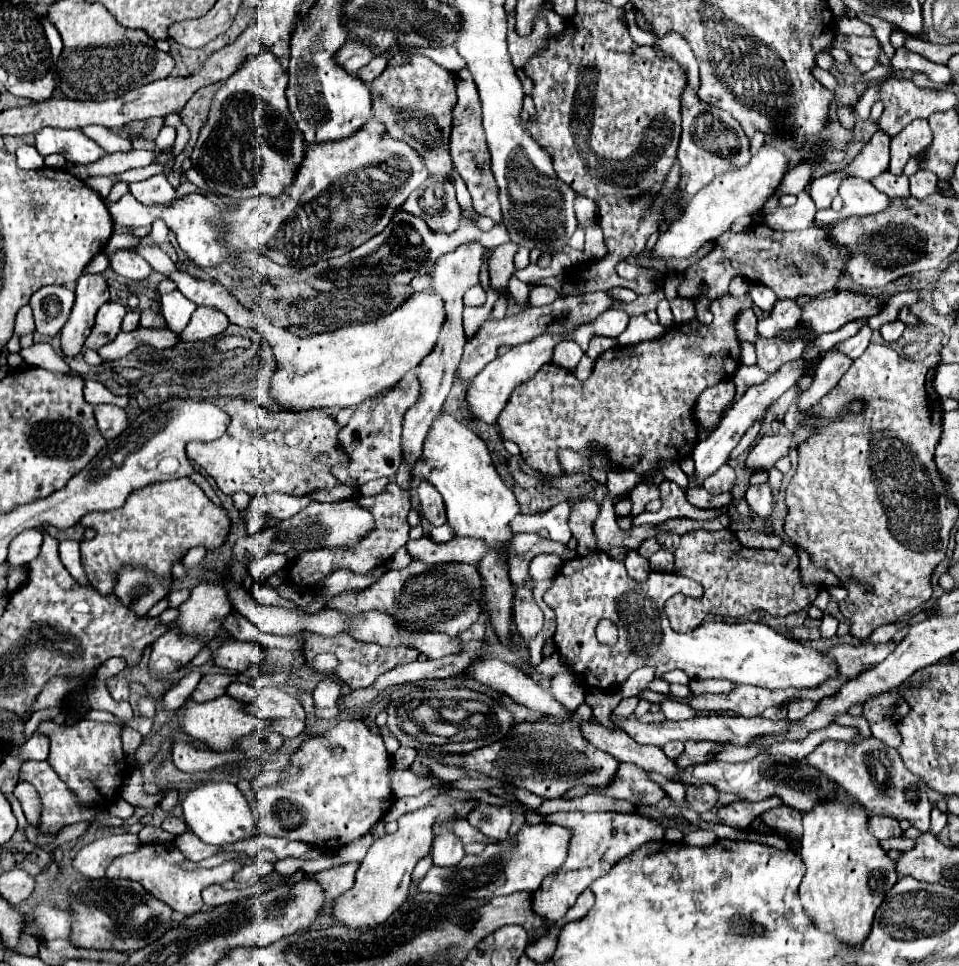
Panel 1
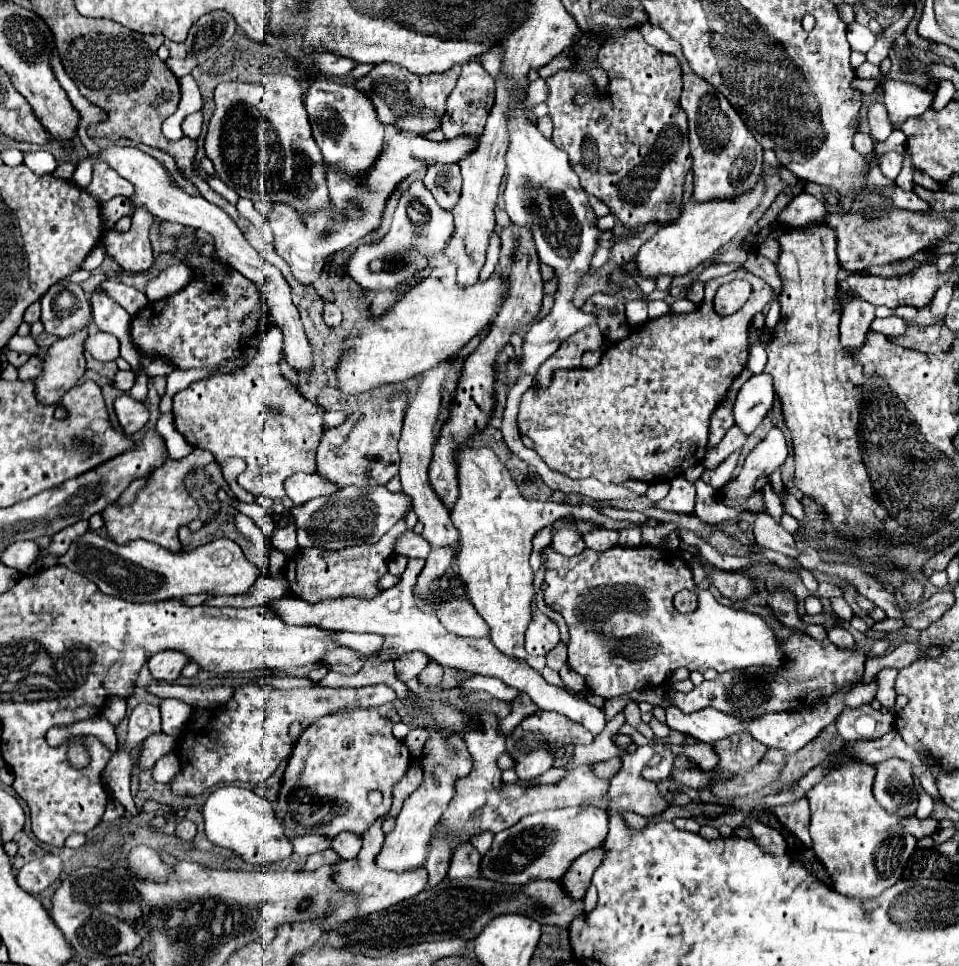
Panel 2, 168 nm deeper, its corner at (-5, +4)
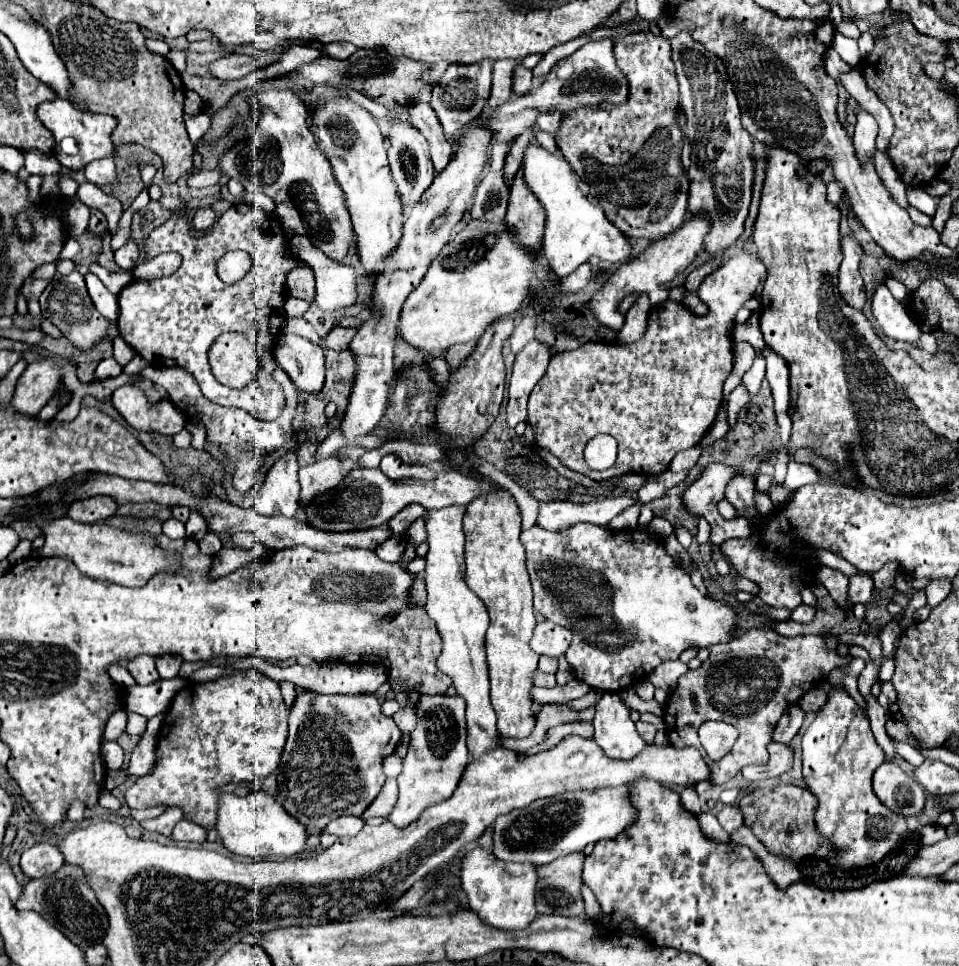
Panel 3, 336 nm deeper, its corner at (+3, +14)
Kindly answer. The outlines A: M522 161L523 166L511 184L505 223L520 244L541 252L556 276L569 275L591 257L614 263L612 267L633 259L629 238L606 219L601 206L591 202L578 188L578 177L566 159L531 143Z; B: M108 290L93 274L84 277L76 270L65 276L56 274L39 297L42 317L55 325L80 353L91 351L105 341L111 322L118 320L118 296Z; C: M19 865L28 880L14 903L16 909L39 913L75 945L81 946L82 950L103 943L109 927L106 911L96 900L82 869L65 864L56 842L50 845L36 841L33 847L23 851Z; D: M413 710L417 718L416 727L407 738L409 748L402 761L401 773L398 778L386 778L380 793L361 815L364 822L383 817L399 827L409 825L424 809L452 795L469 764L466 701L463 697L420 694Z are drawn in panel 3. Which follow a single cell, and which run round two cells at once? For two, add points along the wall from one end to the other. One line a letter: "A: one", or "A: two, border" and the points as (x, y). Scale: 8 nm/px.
A: two, border (523, 166), (524, 182), (541, 203), (546, 214), (540, 250)
B: two, border (85, 277), (86, 290), (95, 308), (111, 321)
C: two, border (64, 863), (51, 874), (28, 879)
D: two, border (397, 778), (398, 795), (387, 817)

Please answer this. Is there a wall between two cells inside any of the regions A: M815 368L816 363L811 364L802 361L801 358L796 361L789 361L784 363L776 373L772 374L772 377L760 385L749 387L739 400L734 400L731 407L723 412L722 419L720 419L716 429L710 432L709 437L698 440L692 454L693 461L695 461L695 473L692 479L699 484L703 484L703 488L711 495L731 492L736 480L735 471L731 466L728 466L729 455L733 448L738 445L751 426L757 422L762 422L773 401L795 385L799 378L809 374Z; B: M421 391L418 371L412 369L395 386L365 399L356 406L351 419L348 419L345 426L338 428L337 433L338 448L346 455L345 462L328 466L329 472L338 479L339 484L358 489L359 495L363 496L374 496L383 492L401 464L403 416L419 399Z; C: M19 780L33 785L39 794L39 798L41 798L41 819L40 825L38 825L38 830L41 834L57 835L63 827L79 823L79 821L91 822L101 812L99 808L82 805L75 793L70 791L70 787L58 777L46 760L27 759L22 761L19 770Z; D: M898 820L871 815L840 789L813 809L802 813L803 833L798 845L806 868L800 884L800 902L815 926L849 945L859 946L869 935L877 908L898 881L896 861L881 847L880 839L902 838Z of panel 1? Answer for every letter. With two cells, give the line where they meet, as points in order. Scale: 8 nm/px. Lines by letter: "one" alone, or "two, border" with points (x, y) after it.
A: two, border (727, 464), (723, 464), (703, 483)
B: two, border (390, 479), (382, 476), (368, 480), (357, 488)
C: one
D: two, border (871, 815), (868, 818), (867, 829), (879, 839)

